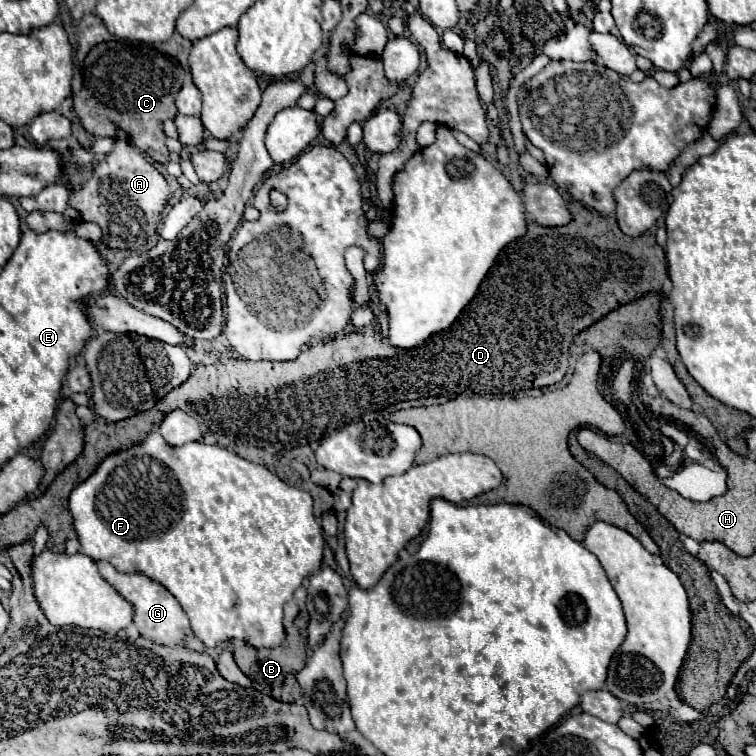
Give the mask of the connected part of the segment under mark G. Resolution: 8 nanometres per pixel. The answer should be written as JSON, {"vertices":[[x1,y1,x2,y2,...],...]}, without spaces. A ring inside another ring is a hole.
{"vertices":[[98,560,98,570,100,574,134,606,134,624,138,626,140,634,156,644,184,644,182,638,190,632,190,622,178,600,154,578,142,574,142,572,132,572,132,574,122,574,118,572,112,564,106,560]]}

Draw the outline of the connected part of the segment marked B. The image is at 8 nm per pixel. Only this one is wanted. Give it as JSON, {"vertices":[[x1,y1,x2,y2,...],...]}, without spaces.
{"vertices":[[304,630,302,632,288,632,286,640,278,648,252,648,248,642,236,640,232,644,232,652,234,652,238,668,252,680,256,690,266,692,280,702,298,702,302,698,296,674,304,668,306,658,308,658]]}

